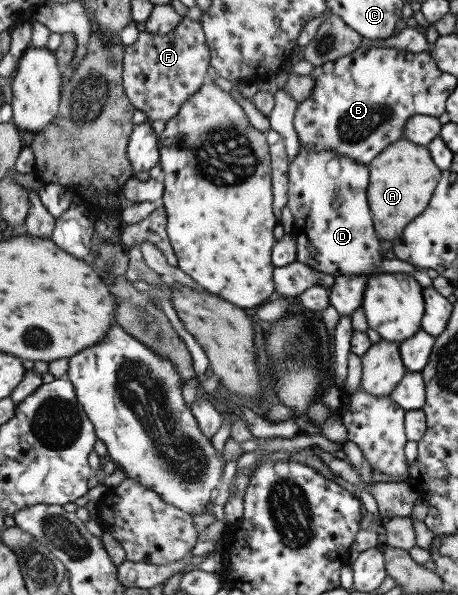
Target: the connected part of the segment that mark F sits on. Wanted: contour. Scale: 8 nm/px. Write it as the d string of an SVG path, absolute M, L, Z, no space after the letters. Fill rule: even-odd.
M184 17L183 21L166 35L154 35L150 31L141 31L139 39L134 45L128 45L122 59L122 83L133 101L137 110L148 114L148 120L162 119L165 123L177 116L182 105L200 90L204 82L208 81L206 73L211 65L210 46L203 29L202 22L194 21L190 17Z

